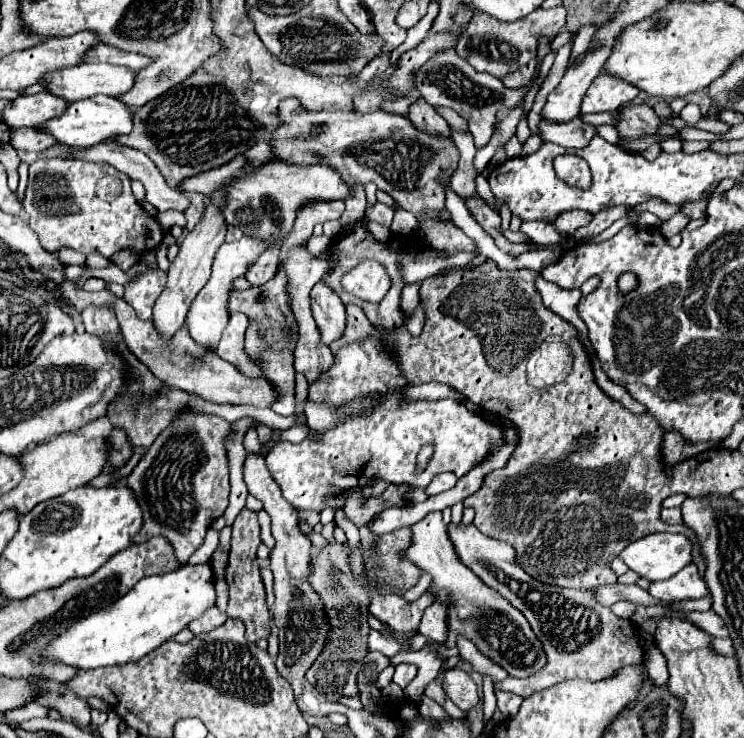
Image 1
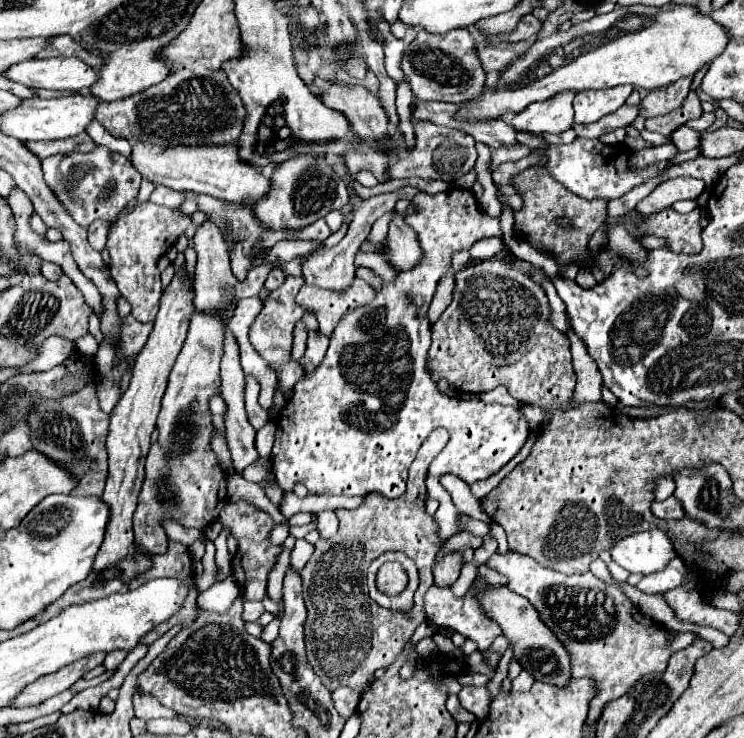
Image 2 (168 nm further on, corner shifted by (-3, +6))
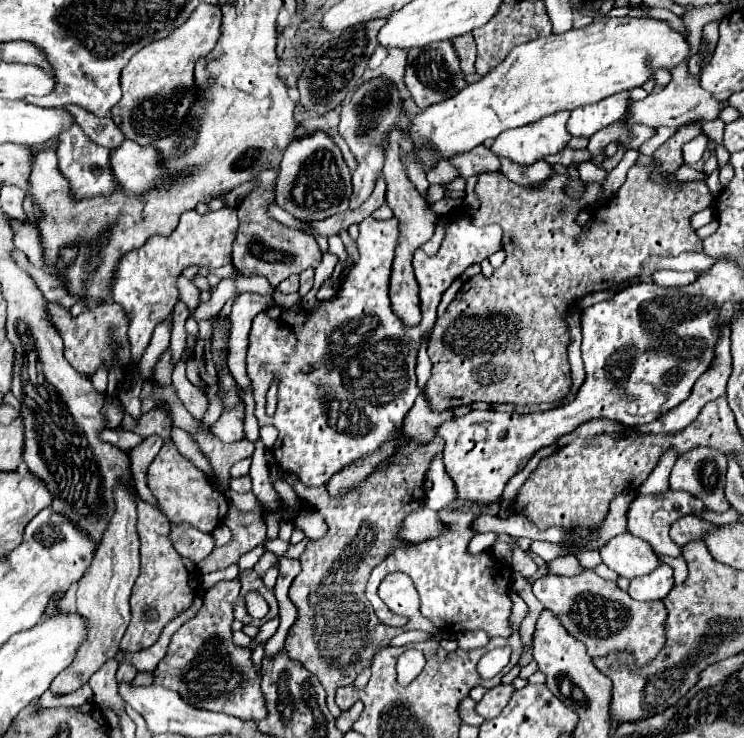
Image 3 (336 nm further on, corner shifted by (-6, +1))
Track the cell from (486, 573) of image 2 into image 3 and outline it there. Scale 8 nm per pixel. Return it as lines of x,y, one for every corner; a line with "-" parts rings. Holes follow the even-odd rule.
514,593
510,595
512,600
512,613
511,613
511,634
515,634
515,630
519,630
520,624
527,614
528,607
523,599

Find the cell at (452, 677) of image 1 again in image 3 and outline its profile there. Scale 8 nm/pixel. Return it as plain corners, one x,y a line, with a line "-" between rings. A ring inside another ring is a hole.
499,684
499,686
487,690
485,696
481,698
481,702
477,702
475,712
477,712
479,716
483,716
485,720
497,718
497,716
501,714
501,710
507,706
513,690
515,690
515,688
513,688
511,684
507,684
507,686
505,686
505,684

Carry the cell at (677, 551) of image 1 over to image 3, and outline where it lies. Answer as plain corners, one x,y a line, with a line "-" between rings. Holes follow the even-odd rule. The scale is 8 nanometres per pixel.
627,532
611,538
599,550
599,554
611,570
615,570
619,576
625,576
625,578
637,578
643,574
651,574
655,566
661,566
661,560
657,552
651,550
651,544

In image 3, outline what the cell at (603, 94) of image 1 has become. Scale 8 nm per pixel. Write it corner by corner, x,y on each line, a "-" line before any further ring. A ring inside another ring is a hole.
613,94
603,102
591,106
579,106
579,110
571,112
567,122
567,130
571,136
593,136
597,130
617,122
623,118
629,104
629,94

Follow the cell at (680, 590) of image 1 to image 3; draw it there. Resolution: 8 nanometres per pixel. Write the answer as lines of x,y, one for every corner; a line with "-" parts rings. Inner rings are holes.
661,564
651,574
633,578
629,586
629,596
641,602
663,600
671,588
673,588
673,568
667,564

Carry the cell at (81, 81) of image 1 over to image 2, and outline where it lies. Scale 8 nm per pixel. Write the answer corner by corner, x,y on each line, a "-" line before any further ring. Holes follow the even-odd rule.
76,57
56,59
28,59
20,61
4,71
14,83
24,83
34,89
76,89
86,91
96,81
96,69
84,65

